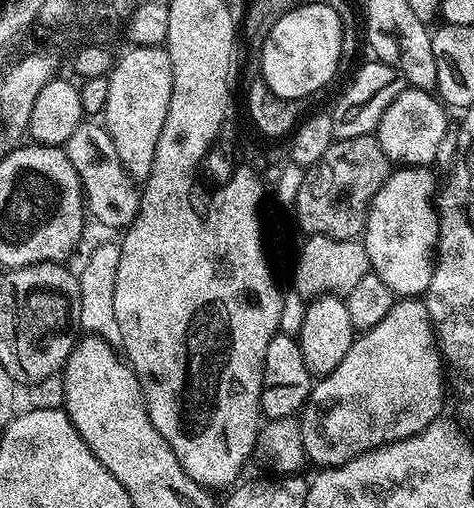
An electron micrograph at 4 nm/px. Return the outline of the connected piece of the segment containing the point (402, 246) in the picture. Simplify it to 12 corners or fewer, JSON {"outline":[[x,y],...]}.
{"outline":[[429,166],[395,169],[366,214],[372,273],[425,295],[440,242]]}

